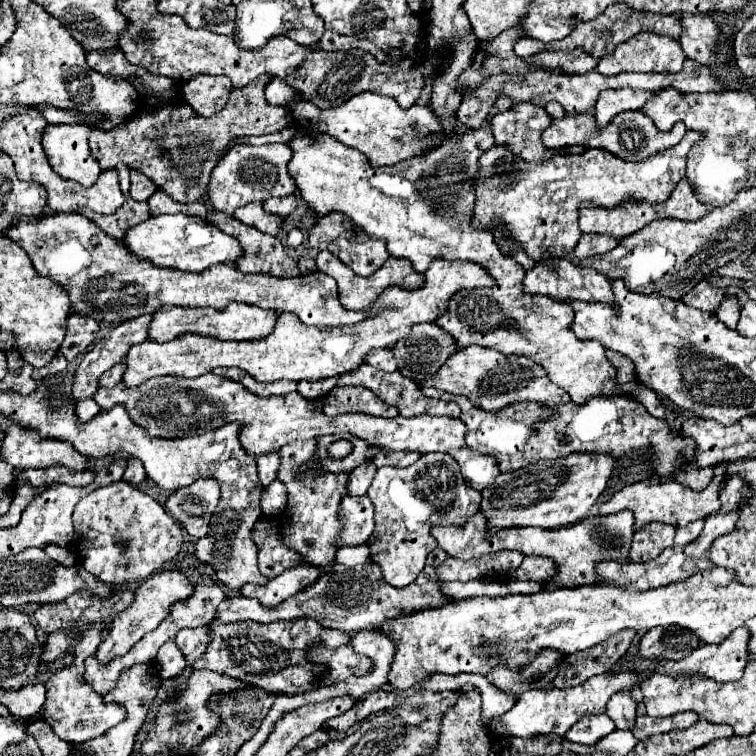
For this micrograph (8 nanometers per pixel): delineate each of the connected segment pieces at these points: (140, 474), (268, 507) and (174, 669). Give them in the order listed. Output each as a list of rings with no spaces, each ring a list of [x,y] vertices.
[[[127,460],[127,470],[123,474],[123,480],[133,486],[139,486],[145,482],[145,478],[147,474],[143,472],[143,464],[139,460]]]
[[[275,480],[273,484],[269,484],[263,490],[263,498],[261,498],[261,508],[265,516],[277,516],[285,510],[287,504],[287,490],[285,484],[281,480]]]
[[[165,642],[159,648],[157,668],[161,678],[175,678],[177,674],[181,674],[185,664],[187,664],[187,658],[181,654],[181,650],[173,642]]]

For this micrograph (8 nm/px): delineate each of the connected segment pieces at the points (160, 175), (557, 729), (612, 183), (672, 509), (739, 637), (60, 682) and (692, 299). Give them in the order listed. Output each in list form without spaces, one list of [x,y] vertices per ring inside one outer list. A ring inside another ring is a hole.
[[[263,74],[259,80],[243,88],[233,88],[229,92],[227,104],[209,118],[195,114],[189,104],[177,104],[173,108],[161,108],[143,118],[129,120],[127,124],[107,132],[93,130],[89,136],[91,152],[103,170],[115,168],[117,162],[123,162],[129,168],[137,168],[177,202],[193,202],[195,198],[203,198],[211,166],[215,166],[219,160],[219,150],[233,136],[273,134],[289,126],[289,110],[281,106],[269,106],[263,98],[263,82],[267,82],[267,78],[271,76]],[[163,124],[169,128],[163,128]]]
[[[631,668],[617,670],[617,672],[609,670],[609,672],[603,672],[603,674],[597,674],[597,676],[589,678],[587,682],[583,682],[575,688],[567,688],[567,690],[559,690],[559,688],[529,690],[527,694],[521,694],[521,698],[515,702],[515,706],[507,714],[493,720],[493,724],[489,726],[491,738],[501,738],[501,736],[531,738],[533,734],[565,734],[579,718],[583,718],[587,714],[605,712],[603,706],[607,704],[611,694],[633,688],[637,684],[639,676],[641,674],[637,670],[631,670]]]
[[[687,130],[677,146],[643,162],[625,162],[607,150],[573,154],[565,148],[559,148],[549,160],[527,162],[513,154],[507,144],[495,144],[479,158],[479,176],[473,180],[475,208],[471,228],[491,232],[501,250],[521,244],[521,250],[533,260],[567,256],[583,234],[577,224],[579,204],[593,202],[603,208],[617,208],[625,202],[665,202],[685,174],[691,146],[701,142],[701,138],[697,130]]]
[[[725,462],[717,464],[713,468],[711,484],[703,490],[691,490],[689,486],[679,484],[675,480],[671,480],[671,482],[637,482],[637,484],[625,486],[621,492],[613,494],[609,500],[605,500],[599,506],[599,514],[609,516],[609,514],[617,514],[621,510],[631,510],[633,516],[635,516],[635,530],[641,530],[643,526],[647,526],[651,522],[671,524],[675,528],[687,526],[695,518],[703,518],[703,516],[709,516],[709,514],[719,510],[719,490],[721,490],[721,484],[727,478],[725,468],[727,468]]]
[[[747,628],[733,630],[721,644],[701,644],[695,648],[687,658],[683,660],[661,660],[653,672],[657,674],[669,674],[669,676],[689,676],[689,674],[701,674],[705,678],[711,678],[715,682],[731,682],[739,680],[743,674],[743,668],[747,664]]]
[[[95,626],[95,630],[87,630],[87,634],[83,634],[83,640],[79,646],[71,646],[71,634],[49,634],[45,644],[43,644],[43,654],[41,655],[41,663],[49,664],[61,658],[65,652],[75,654],[75,666],[71,668],[63,668],[59,672],[55,672],[45,688],[47,688],[47,702],[45,702],[45,714],[43,720],[53,728],[53,732],[63,738],[65,742],[71,744],[83,744],[89,742],[93,738],[99,738],[101,734],[105,734],[109,728],[113,728],[115,724],[123,722],[127,716],[127,710],[117,704],[117,702],[105,702],[103,696],[95,694],[91,690],[91,686],[87,686],[85,682],[79,682],[79,674],[83,672],[83,660],[91,654],[95,654],[97,646],[101,644],[101,634],[99,634],[99,626]]]
[[[703,278],[691,292],[683,296],[683,302],[693,308],[701,308],[705,312],[715,312],[723,300],[723,294],[725,290],[713,290],[709,286],[709,280]]]

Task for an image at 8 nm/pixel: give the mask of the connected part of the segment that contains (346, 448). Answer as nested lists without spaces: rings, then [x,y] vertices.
[[[337,440],[329,446],[327,452],[329,452],[331,458],[345,458],[345,456],[351,454],[351,448],[353,448],[353,444],[349,440]]]

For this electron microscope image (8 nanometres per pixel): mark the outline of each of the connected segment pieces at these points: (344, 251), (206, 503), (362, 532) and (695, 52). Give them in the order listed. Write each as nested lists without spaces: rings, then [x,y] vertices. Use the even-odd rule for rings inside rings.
[[[339,212],[323,216],[311,228],[311,232],[309,232],[309,244],[311,244],[311,248],[333,252],[347,268],[351,268],[359,276],[371,276],[389,258],[389,252],[387,252],[383,240],[375,240],[375,238],[363,234],[363,230],[359,230],[359,226],[355,226],[347,216],[343,216]]]
[[[199,478],[191,486],[175,490],[167,498],[167,512],[195,538],[209,534],[209,518],[219,502],[219,484],[213,478]]]
[[[367,494],[345,496],[339,504],[341,532],[335,540],[337,546],[361,546],[373,532],[373,502]]]
[[[683,14],[683,34],[679,38],[687,58],[705,66],[715,64],[719,48],[719,26],[709,14]]]

